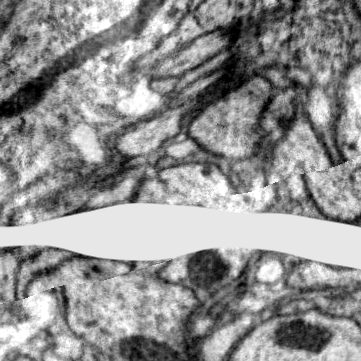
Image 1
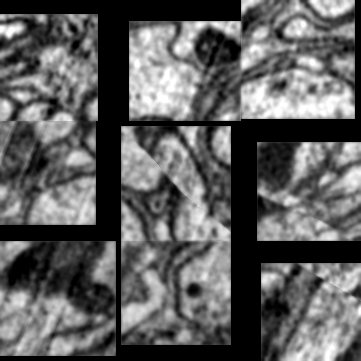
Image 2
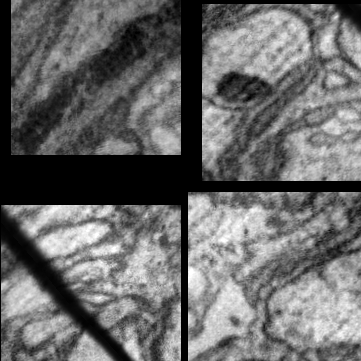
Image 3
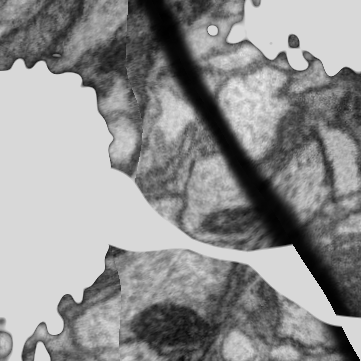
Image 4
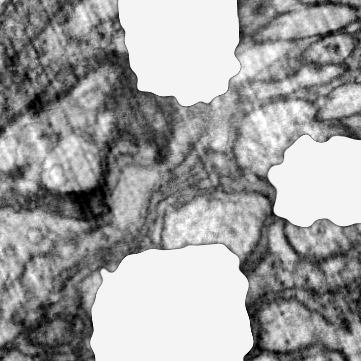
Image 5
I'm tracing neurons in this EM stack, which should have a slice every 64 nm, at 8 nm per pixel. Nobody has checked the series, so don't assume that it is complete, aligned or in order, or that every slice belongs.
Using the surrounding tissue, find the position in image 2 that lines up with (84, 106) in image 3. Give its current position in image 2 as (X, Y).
(63, 251)

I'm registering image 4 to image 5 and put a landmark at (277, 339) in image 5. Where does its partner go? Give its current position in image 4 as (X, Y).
(301, 325)

